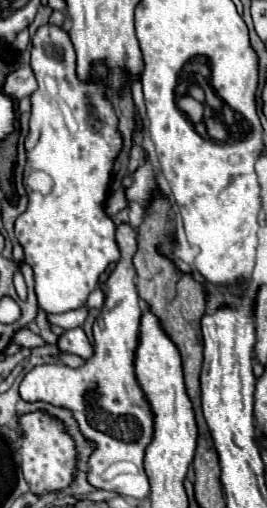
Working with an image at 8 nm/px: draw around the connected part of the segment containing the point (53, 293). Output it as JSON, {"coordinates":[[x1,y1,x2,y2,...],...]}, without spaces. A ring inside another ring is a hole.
{"coordinates":[[44,24,32,36,32,58,30,66,38,80,38,90,30,96,30,130,24,140,26,148,26,170,42,170,52,178,52,192,40,194,28,188,30,204,26,212,16,220,16,238,24,248,26,262,34,270,38,304,46,314,64,314,78,310,86,304,88,294,96,288,100,274,110,262,118,262,120,250,114,238,116,224,106,214,106,198,110,186,110,172,116,158,122,152,122,134,118,130,118,116,108,94,110,88,110,68,96,62,90,70,88,80,80,80,76,74,76,54,66,30,56,24],[88,104,92,104,100,118,100,128,92,126,88,116]]}

